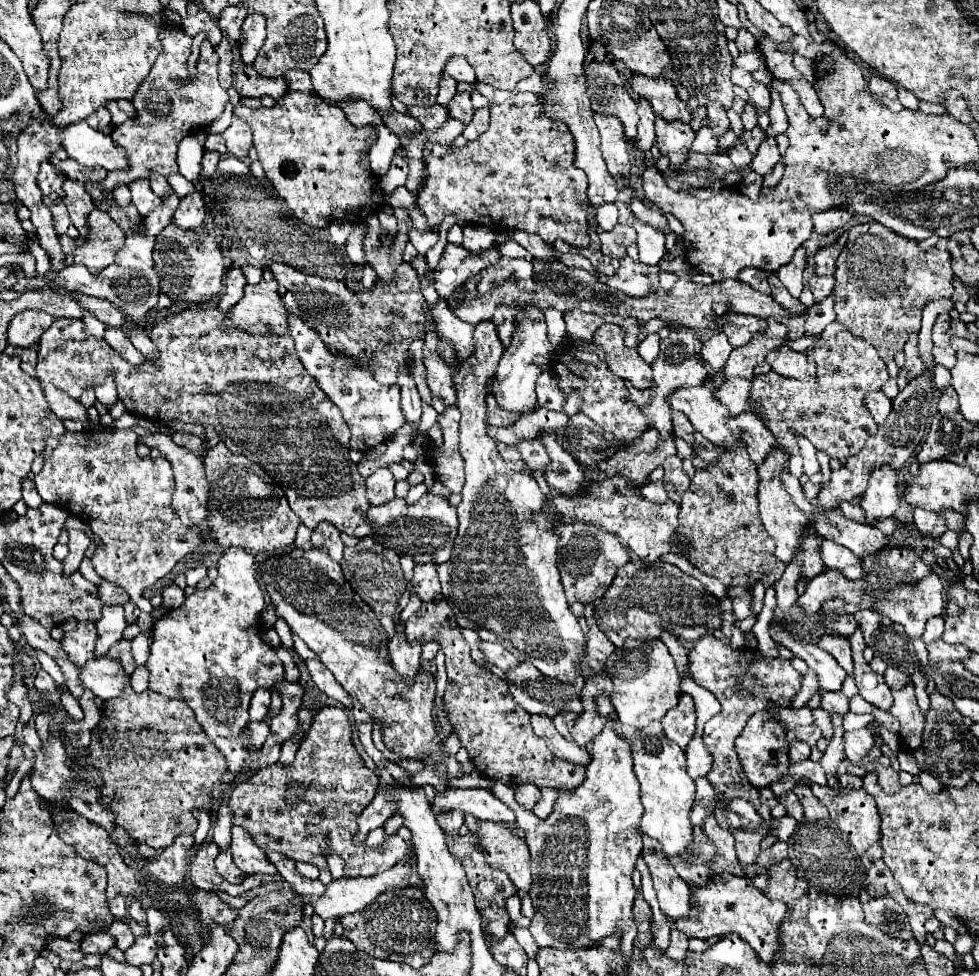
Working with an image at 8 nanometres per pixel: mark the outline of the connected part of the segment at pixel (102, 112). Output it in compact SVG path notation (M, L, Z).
M103 107L103 109L97 109L97 111L87 119L87 123L89 123L91 127L109 127L109 125L111 125L111 115L109 115L109 111Z

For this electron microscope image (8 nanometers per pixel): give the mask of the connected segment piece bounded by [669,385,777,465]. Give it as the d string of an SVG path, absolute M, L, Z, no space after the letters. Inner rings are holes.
M701 385L701 387L683 387L683 389L679 389L677 393L671 395L669 403L671 403L671 407L675 411L685 413L687 419L693 423L693 427L707 441L711 441L715 445L723 445L725 451L739 449L739 443L745 443L745 449L747 449L751 461L755 461L755 465L763 463L763 459L767 457L767 453L773 447L777 447L777 441L771 435L771 431L761 421L757 421L751 411L743 411L741 415L729 415L727 407L717 401L717 397L713 395L713 389L709 389L707 385Z

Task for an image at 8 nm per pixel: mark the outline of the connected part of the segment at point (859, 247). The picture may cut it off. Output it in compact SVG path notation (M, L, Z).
M863 223L849 229L847 243L835 263L835 313L855 337L873 345L883 361L903 351L907 337L921 327L921 309L927 301L953 295L951 253L919 249L919 243L897 235L881 223Z

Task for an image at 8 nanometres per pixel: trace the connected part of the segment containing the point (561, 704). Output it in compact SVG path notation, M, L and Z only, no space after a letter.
M527 661L507 671L507 683L513 699L527 713L545 713L547 717L555 717L561 711L583 711L583 703L575 691L575 685L547 677Z

